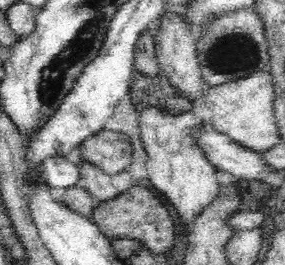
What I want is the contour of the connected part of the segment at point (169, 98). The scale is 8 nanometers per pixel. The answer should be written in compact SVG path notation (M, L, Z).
M140 72L135 74L134 83L130 89L131 102L138 108L145 105L158 105L161 103L165 109L171 109L178 113L184 108L191 110L195 105L195 99L187 97L183 91L177 89L170 82L166 74L156 74L156 77L149 77Z

